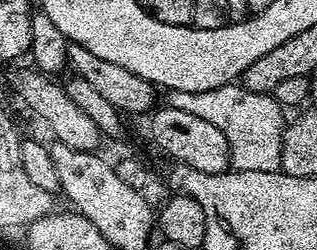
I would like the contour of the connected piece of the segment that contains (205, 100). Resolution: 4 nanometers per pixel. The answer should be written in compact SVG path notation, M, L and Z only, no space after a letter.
M237 83L203 91L167 91L165 97L166 106L196 114L225 134L234 170L271 172L280 168L280 141L285 118L283 107L273 97L253 94Z

